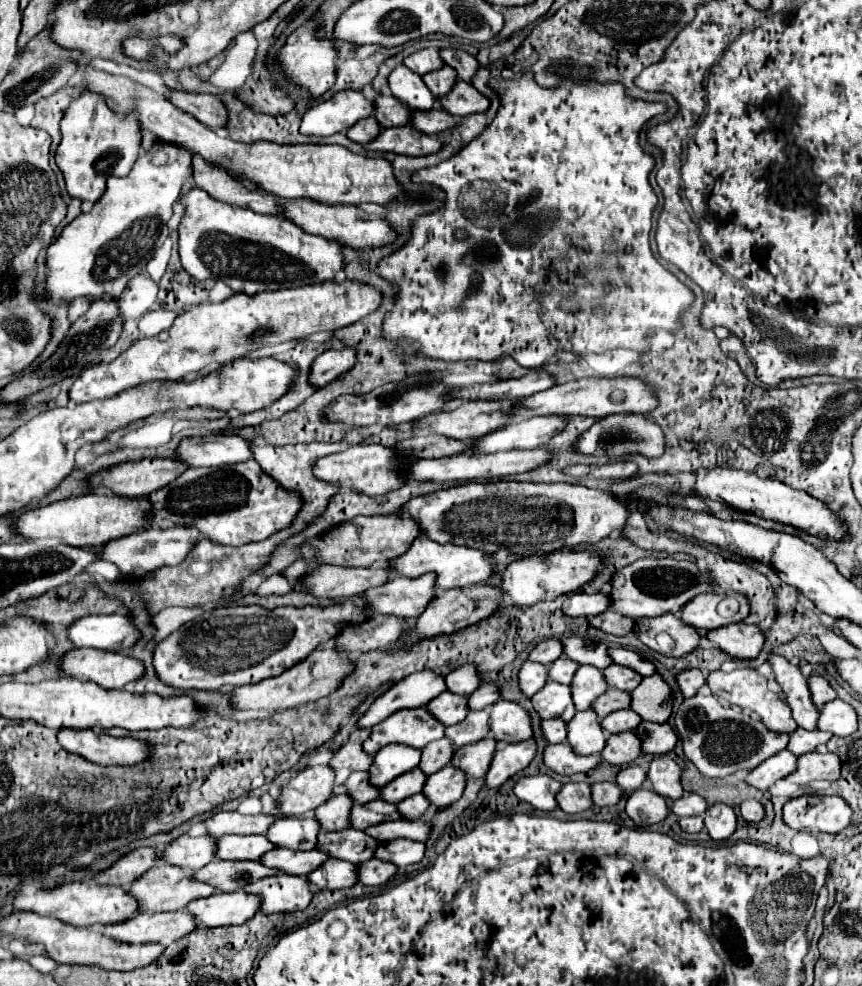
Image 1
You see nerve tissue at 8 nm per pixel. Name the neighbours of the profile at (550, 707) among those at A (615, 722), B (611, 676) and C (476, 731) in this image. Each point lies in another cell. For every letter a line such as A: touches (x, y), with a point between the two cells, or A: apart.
A: apart
B: apart
C: apart

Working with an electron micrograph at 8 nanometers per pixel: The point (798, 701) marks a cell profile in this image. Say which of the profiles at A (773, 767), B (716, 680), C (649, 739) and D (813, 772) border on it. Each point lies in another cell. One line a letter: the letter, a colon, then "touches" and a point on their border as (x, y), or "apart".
A: apart
B: touches (791, 711)
C: apart
D: apart

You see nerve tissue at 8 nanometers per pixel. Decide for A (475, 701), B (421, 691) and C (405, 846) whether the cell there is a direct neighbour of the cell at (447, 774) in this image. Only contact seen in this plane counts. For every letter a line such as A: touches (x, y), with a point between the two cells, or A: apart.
A: apart
B: apart
C: apart

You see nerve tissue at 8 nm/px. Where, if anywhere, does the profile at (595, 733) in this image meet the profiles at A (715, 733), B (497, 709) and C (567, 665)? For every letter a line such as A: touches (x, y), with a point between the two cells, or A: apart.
A: apart
B: apart
C: apart

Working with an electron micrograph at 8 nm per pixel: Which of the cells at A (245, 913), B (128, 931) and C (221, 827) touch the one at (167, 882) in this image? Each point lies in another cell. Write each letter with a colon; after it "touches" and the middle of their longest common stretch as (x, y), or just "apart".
A: touches (200, 897)
B: touches (162, 911)
C: apart

